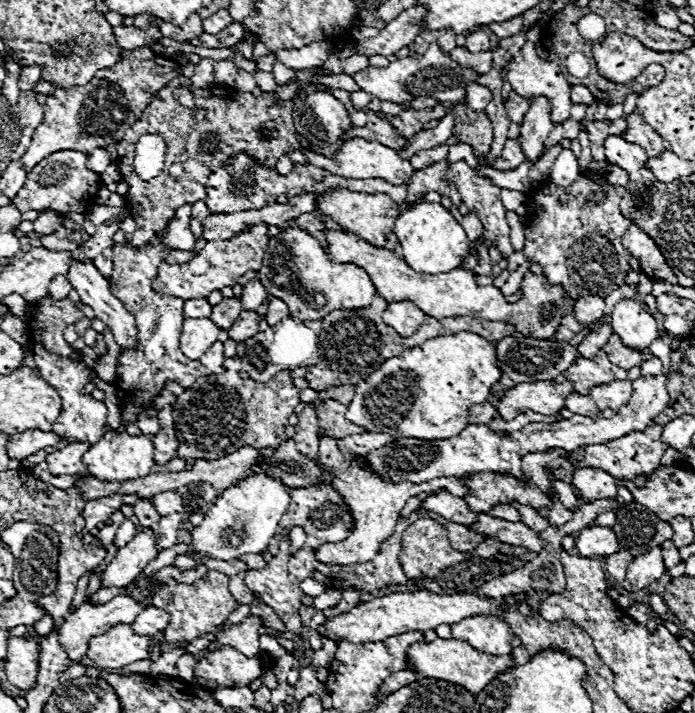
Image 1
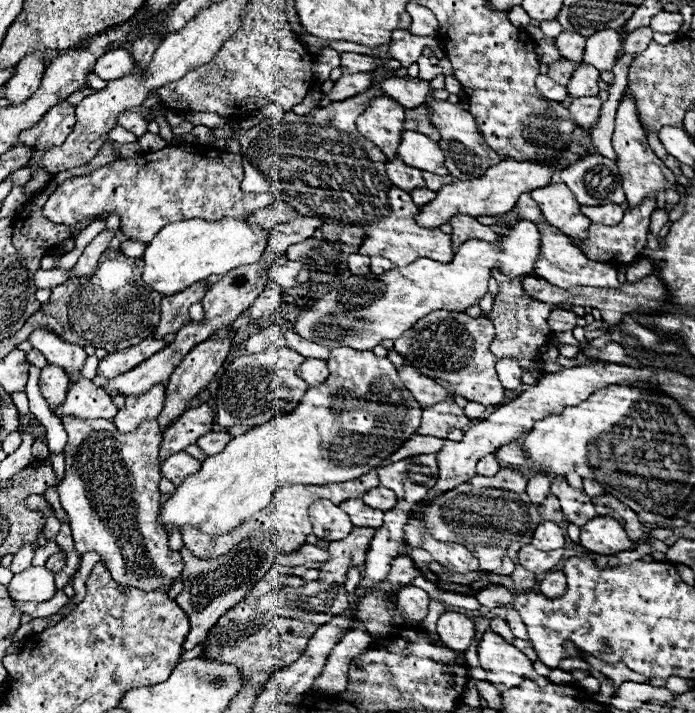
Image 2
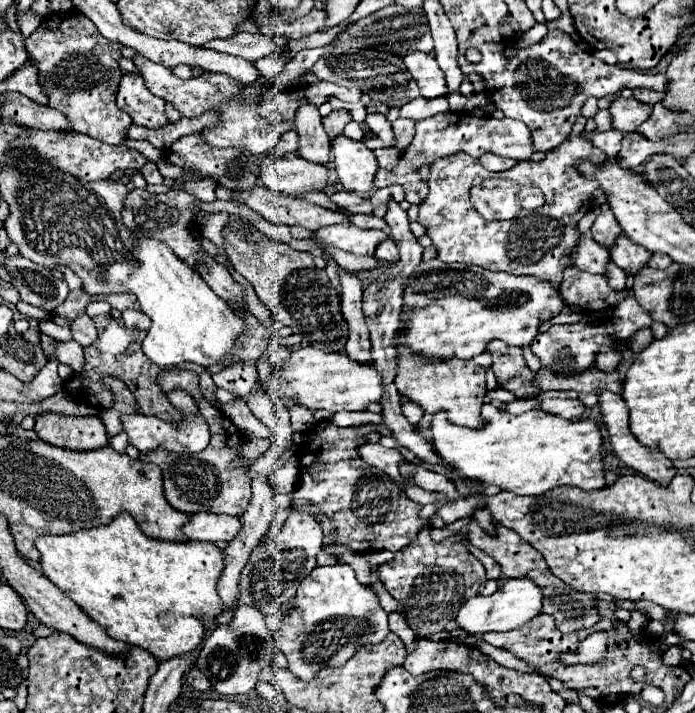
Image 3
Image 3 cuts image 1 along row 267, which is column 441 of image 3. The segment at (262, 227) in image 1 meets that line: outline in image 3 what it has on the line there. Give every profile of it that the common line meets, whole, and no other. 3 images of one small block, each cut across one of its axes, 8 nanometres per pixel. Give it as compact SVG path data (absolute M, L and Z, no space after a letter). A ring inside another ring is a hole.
M580 138L560 144L540 162L518 162L503 172L488 172L476 158L462 152L436 160L430 166L430 192L424 204L420 204L418 214L418 222L426 228L432 246L438 250L436 258L444 262L478 264L486 270L504 270L508 274L532 274L558 288L562 282L562 270L570 266L568 254L580 238L576 224L590 208L590 196L598 188L596 180L584 176L576 168L578 160L588 160L596 166L608 162L608 158L590 140ZM488 178L504 178L520 186L518 196L522 210L516 218L484 220L484 216L474 210L470 192L478 182Z

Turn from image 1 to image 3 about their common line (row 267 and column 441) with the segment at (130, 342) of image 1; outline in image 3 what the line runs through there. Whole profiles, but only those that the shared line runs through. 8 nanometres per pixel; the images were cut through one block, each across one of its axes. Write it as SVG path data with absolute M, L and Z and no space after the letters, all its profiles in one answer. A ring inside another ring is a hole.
M412 52L402 58L404 66L412 74L412 78L420 86L420 94L424 98L436 98L436 96L446 96L446 82L444 82L444 72L436 64L432 54L424 52Z

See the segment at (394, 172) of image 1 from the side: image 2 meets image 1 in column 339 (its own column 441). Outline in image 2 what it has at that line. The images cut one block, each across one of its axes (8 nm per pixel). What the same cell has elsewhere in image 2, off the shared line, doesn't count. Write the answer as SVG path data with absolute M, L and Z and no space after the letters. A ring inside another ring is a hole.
M404 130L400 144L398 144L398 156L418 170L428 170L438 176L446 176L448 170L444 166L444 154L436 142L432 142L426 134Z

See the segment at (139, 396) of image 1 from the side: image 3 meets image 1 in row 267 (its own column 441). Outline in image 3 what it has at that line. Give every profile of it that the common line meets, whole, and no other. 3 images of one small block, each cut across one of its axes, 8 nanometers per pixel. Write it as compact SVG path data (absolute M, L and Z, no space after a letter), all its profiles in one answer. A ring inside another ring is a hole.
M448 112L448 114L436 114L426 120L416 122L416 134L412 144L402 152L398 164L392 170L378 170L374 186L384 188L390 184L400 184L406 192L406 200L410 204L419 205L429 192L428 185L423 183L420 176L420 166L434 162L438 158L456 154L456 152L466 152L472 158L480 158L484 152L494 152L500 156L508 156L514 160L530 160L532 156L532 138L528 132L528 126L520 120L510 120L502 118L496 120L492 116L470 116L470 114L460 114L460 112Z

